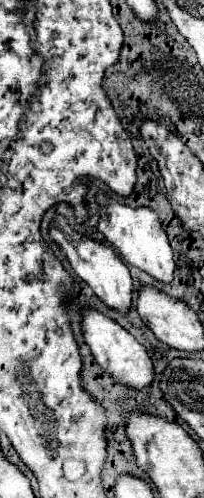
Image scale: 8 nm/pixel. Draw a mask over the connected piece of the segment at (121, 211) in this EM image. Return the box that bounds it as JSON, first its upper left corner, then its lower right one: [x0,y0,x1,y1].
[96,192,174,282]

